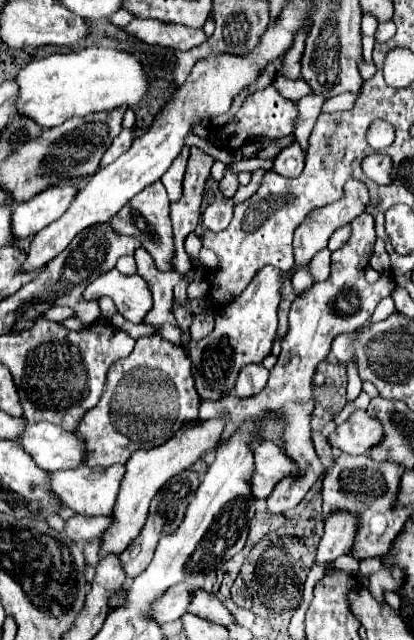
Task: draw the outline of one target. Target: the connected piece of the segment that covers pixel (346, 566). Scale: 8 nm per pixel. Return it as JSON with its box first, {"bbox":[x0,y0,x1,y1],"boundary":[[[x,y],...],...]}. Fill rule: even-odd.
{"bbox":[327,554,359,574],"boundary":[[[343,554],[327,568],[327,572],[337,570],[337,568],[345,570],[345,572],[351,572],[351,574],[359,574],[359,560],[355,560],[355,556],[351,556],[351,554]]]}

